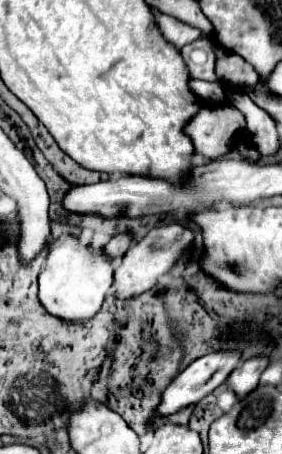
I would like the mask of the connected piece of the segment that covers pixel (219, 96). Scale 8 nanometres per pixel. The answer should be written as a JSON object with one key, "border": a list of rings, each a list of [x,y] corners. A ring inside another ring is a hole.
{"border":[[[191,80],[191,90],[201,96],[205,102],[223,102],[225,100],[225,86],[221,82],[203,82],[203,80]]]}

